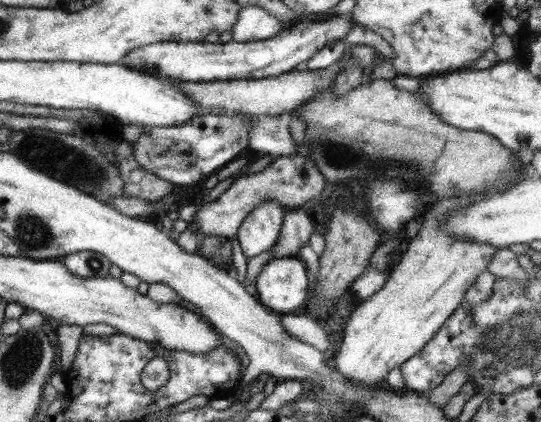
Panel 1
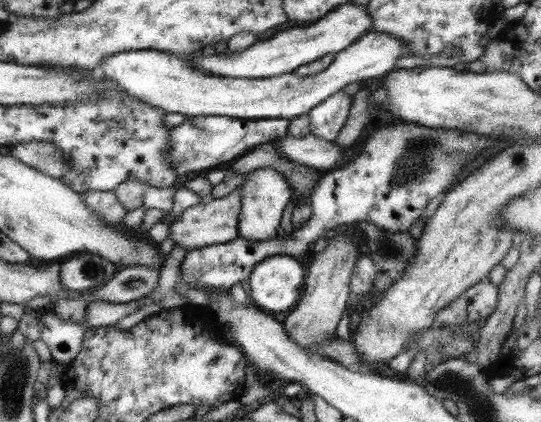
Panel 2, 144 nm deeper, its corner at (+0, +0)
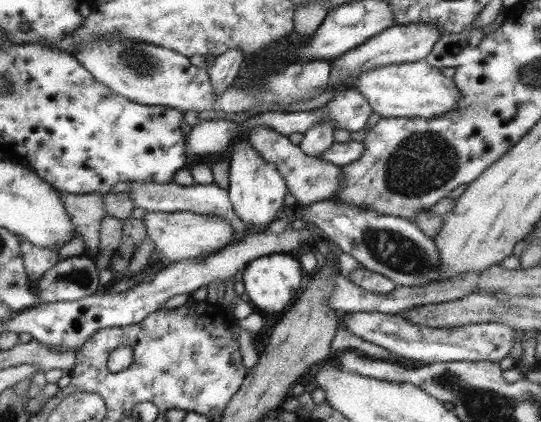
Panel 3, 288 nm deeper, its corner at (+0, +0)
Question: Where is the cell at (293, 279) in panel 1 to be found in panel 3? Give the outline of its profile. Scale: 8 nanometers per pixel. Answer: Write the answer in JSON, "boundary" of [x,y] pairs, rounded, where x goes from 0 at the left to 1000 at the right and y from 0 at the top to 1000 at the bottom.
{"boundary":[[[501,602],[501,607],[479,607],[471,616],[460,616],[460,626],[449,635],[449,659],[445,659],[449,678],[453,678],[453,697],[449,706],[468,725],[468,735],[479,739],[516,739],[523,735],[523,725],[545,706],[556,682],[556,635],[549,626],[549,616],[538,611],[538,602]]]}

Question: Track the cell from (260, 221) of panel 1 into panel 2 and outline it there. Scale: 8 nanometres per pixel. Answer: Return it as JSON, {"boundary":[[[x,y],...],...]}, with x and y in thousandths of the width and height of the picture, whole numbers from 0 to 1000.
{"boundary":[[[475,398],[460,408],[442,441],[445,464],[445,507],[442,507],[442,564],[486,573],[508,564],[508,540],[516,536],[519,502],[527,493],[527,479],[538,479],[538,450],[530,445],[523,412],[516,412],[505,398]]]}

